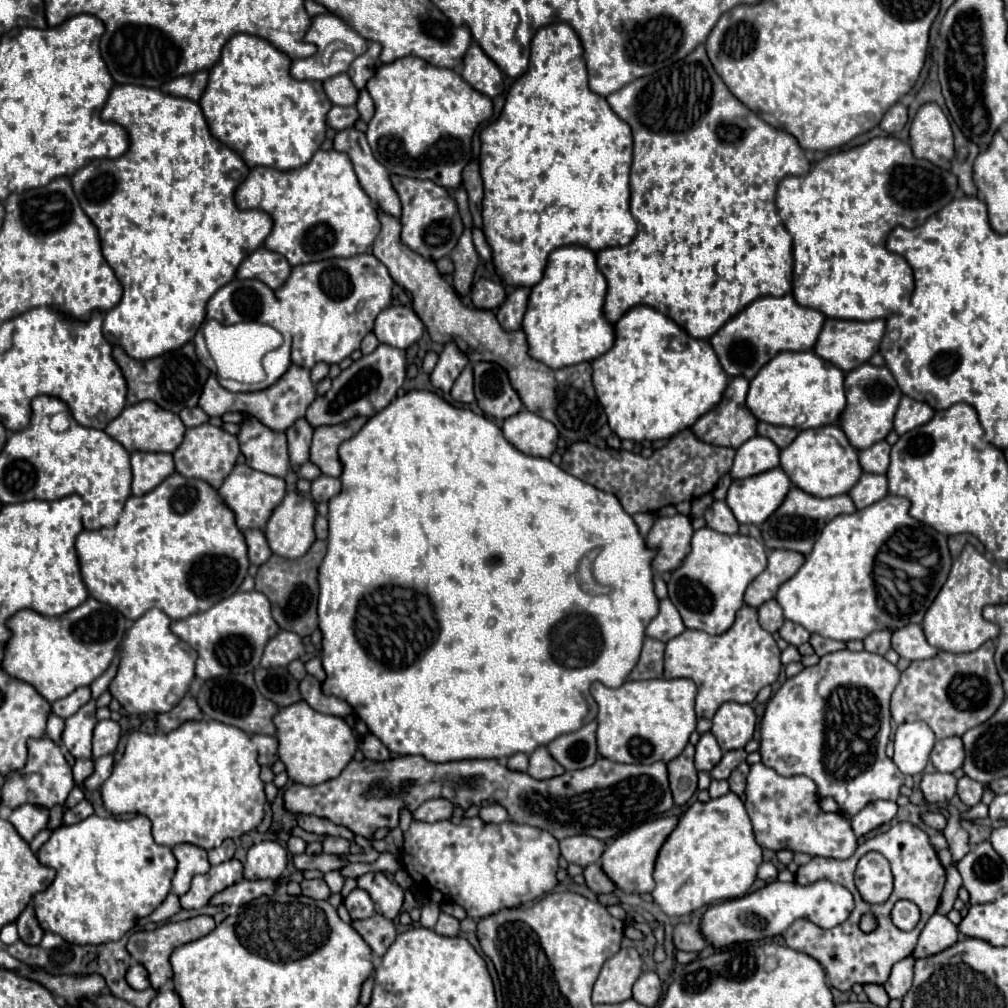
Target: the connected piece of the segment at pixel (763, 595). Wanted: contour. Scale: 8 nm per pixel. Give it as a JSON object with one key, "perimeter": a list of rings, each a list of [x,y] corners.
{"perimeter":[[[772,550],[768,554],[768,566],[766,570],[748,586],[744,600],[748,606],[758,608],[766,600],[772,600],[778,592],[778,588],[792,578],[798,568],[804,564],[804,556],[800,552],[790,550]]]}

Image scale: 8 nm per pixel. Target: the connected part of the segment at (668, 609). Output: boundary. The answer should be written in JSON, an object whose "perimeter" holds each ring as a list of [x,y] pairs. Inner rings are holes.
{"perimeter":[[[666,598],[666,600],[660,600],[660,612],[658,612],[658,616],[646,626],[646,636],[656,638],[660,642],[668,642],[668,640],[676,638],[678,634],[682,634],[684,630],[686,630],[686,626],[684,626],[678,610]]]}

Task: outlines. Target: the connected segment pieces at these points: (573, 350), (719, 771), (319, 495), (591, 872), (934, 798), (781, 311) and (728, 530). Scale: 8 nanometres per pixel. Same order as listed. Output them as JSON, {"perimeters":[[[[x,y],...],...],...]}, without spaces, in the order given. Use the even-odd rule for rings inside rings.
{"perimeters":[[[[564,246],[550,254],[544,278],[532,288],[528,310],[524,316],[522,330],[528,336],[530,356],[544,362],[550,368],[564,368],[570,364],[592,362],[614,346],[614,324],[604,316],[606,298],[606,278],[596,266],[596,252],[584,246]]],[[[730,750],[730,752],[724,754],[724,758],[720,760],[720,764],[710,772],[710,776],[716,778],[716,780],[728,778],[728,776],[734,772],[734,768],[736,768],[740,762],[744,762],[744,760],[746,760],[746,752],[744,752],[744,750]]],[[[318,476],[312,482],[312,498],[314,498],[314,502],[328,502],[330,498],[334,498],[340,492],[340,488],[342,488],[340,478]]],[[[590,864],[586,866],[584,870],[584,878],[586,878],[586,884],[592,892],[596,894],[610,894],[616,890],[616,886],[612,884],[612,880],[604,874],[604,870],[600,868],[600,864]]],[[[924,774],[920,782],[920,790],[924,792],[928,802],[948,802],[956,794],[956,778],[952,774]]],[[[786,294],[780,298],[764,296],[754,300],[728,324],[724,324],[710,338],[710,344],[728,376],[732,378],[742,376],[746,380],[752,380],[776,354],[784,350],[796,350],[796,352],[812,350],[824,320],[826,316],[822,312],[800,306],[792,294]],[[750,342],[752,342],[752,348],[750,348]]],[[[716,500],[704,514],[706,518],[706,524],[716,530],[716,532],[722,532],[722,534],[738,534],[738,528],[740,528],[740,522],[734,518],[734,514],[730,512],[728,504],[726,502],[720,502]]]]}

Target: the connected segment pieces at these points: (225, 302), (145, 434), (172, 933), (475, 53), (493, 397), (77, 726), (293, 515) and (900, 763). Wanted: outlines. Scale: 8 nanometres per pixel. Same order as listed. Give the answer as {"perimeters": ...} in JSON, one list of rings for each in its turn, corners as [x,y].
{"perimeters":[[[[234,278],[222,286],[208,302],[208,320],[222,324],[238,322],[264,322],[272,328],[278,326],[274,290],[260,280],[238,280]]],[[[144,400],[138,402],[134,406],[126,406],[122,410],[122,414],[118,418],[114,418],[108,426],[106,426],[106,434],[110,434],[114,440],[118,440],[128,452],[174,452],[184,438],[186,426],[182,424],[180,416],[160,408],[158,404]]],[[[194,916],[194,918],[182,920],[182,922],[168,922],[164,926],[158,926],[152,932],[134,932],[128,940],[128,952],[134,960],[138,960],[148,970],[150,984],[152,984],[152,988],[158,990],[160,986],[164,986],[172,978],[172,968],[170,968],[172,950],[182,944],[188,944],[188,942],[194,942],[194,940],[206,936],[214,928],[216,928],[216,922],[212,916]]],[[[474,42],[466,56],[462,66],[462,78],[478,92],[494,98],[504,92],[504,74],[502,70],[486,56],[486,52]]],[[[474,364],[474,394],[480,410],[492,418],[510,418],[522,410],[522,400],[514,392],[506,370],[498,364]]],[[[90,700],[74,716],[66,718],[62,744],[74,758],[92,758],[92,730],[96,724],[96,704]]],[[[288,492],[266,526],[266,538],[272,552],[290,560],[304,556],[316,540],[314,518],[314,502],[298,496],[296,492]]],[[[900,724],[894,736],[894,764],[902,774],[920,774],[930,760],[934,742],[936,738],[934,732],[930,732],[928,724]]]]}

